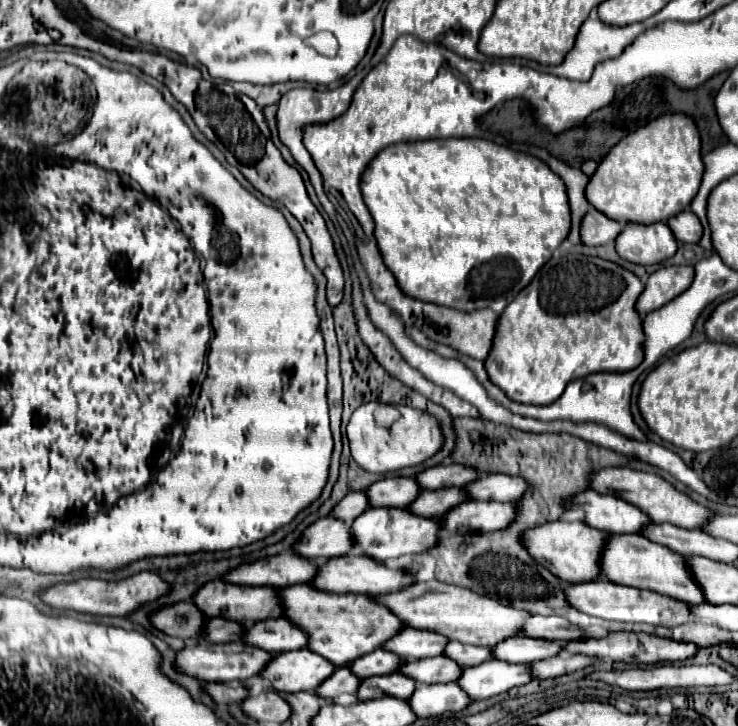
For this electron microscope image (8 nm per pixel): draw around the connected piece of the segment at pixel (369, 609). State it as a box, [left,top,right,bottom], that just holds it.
[283,584,403,666]

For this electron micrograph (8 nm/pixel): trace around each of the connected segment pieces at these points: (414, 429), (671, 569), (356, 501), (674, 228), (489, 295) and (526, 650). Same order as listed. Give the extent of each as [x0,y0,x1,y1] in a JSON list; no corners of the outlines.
[[347,402,443,474],[599,534,705,604],[331,492,369,526],[667,210,703,242],[359,138,571,312],[495,636,561,664]]

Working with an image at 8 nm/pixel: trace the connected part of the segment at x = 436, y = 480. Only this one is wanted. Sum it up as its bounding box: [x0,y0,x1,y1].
[415,462,477,490]

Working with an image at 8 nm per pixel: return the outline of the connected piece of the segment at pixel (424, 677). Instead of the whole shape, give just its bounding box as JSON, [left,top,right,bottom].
[399,656,461,684]

